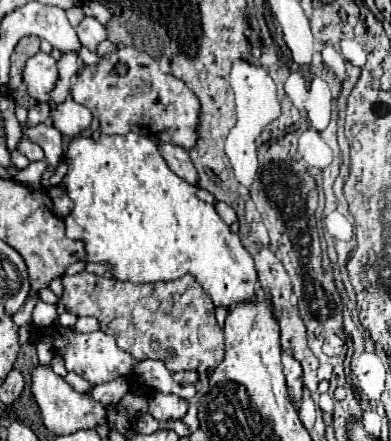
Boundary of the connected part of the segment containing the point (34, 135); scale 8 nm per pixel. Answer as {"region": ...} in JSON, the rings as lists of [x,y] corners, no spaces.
{"region":[[[39,124],[35,128],[27,128],[23,130],[27,138],[35,140],[43,150],[45,150],[45,158],[47,158],[47,172],[43,176],[43,186],[49,186],[47,180],[53,174],[55,166],[61,162],[63,156],[63,140],[61,140],[61,132],[55,126],[47,126],[47,124]]]}

